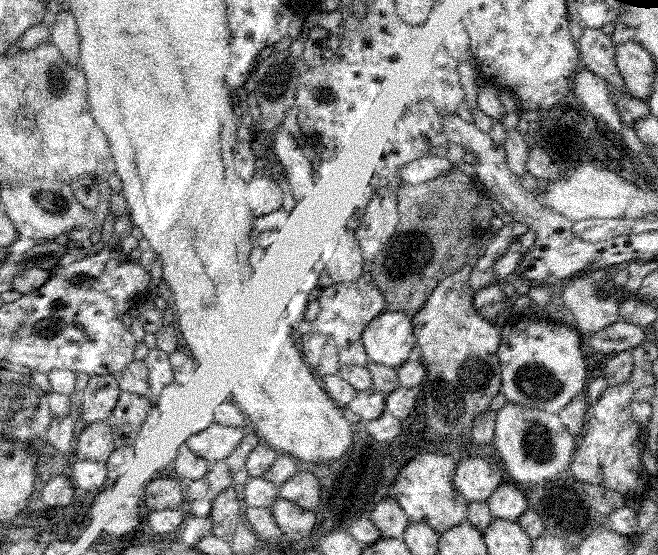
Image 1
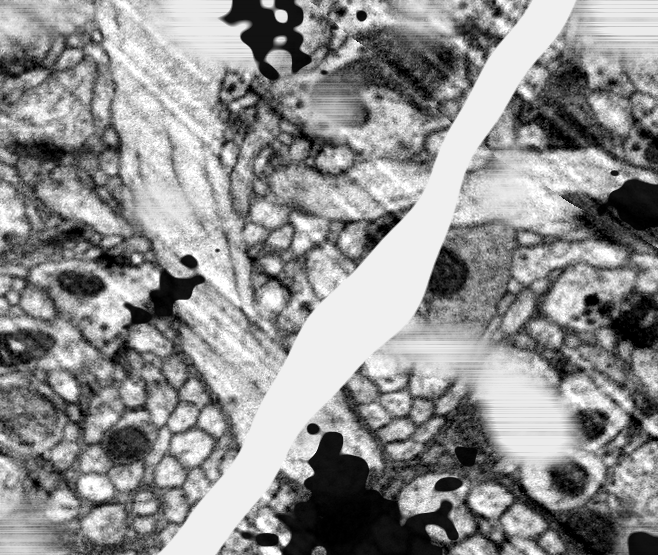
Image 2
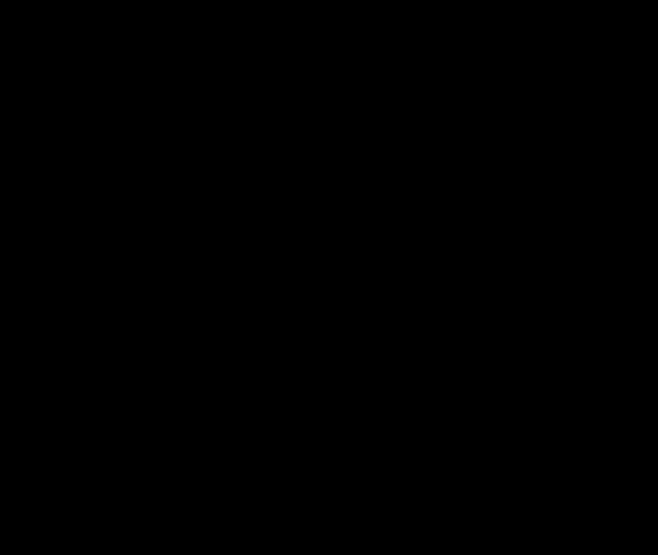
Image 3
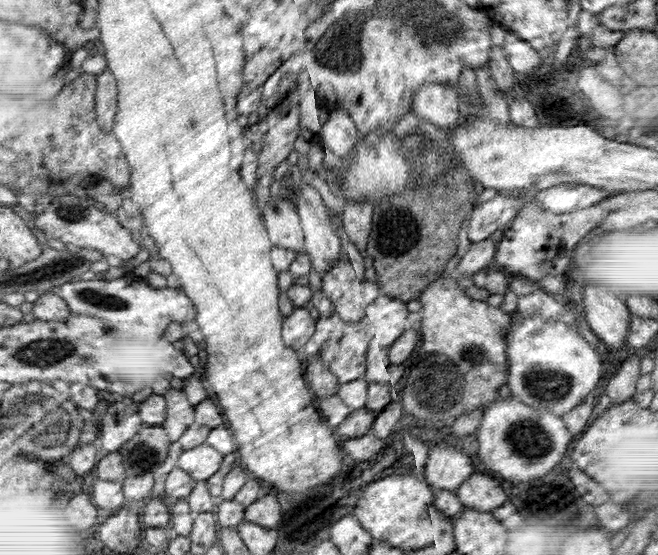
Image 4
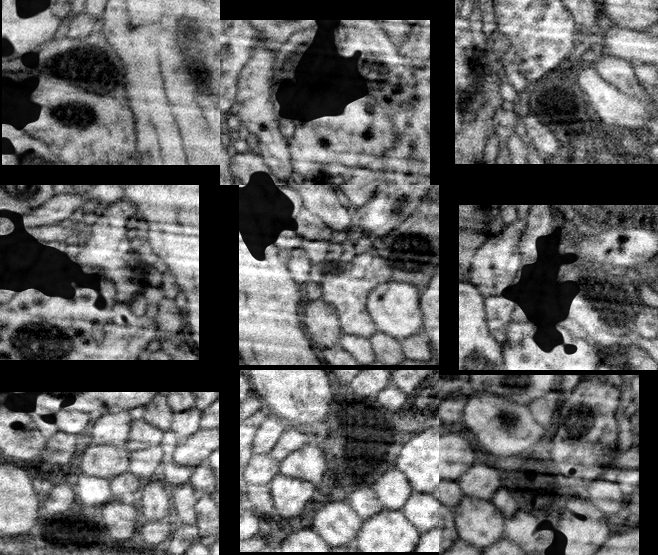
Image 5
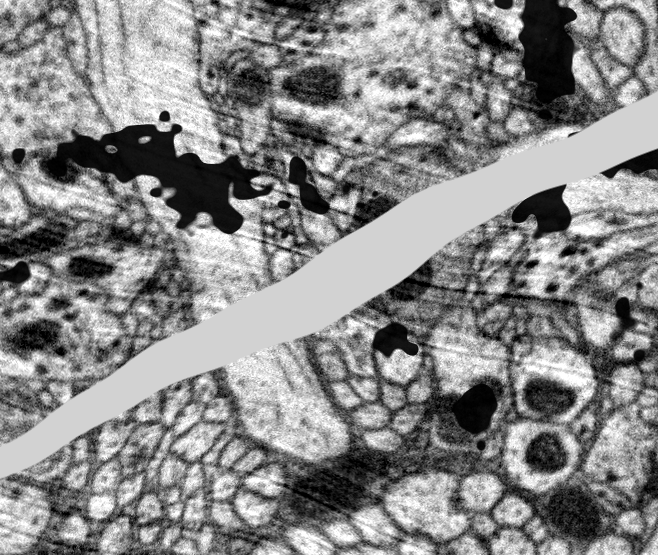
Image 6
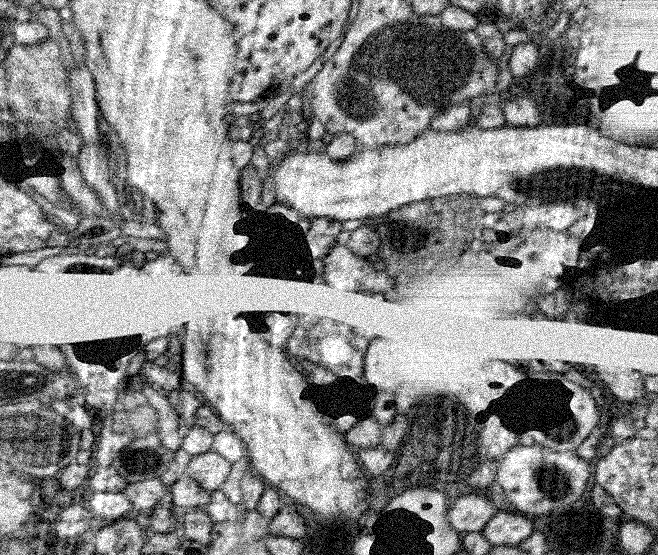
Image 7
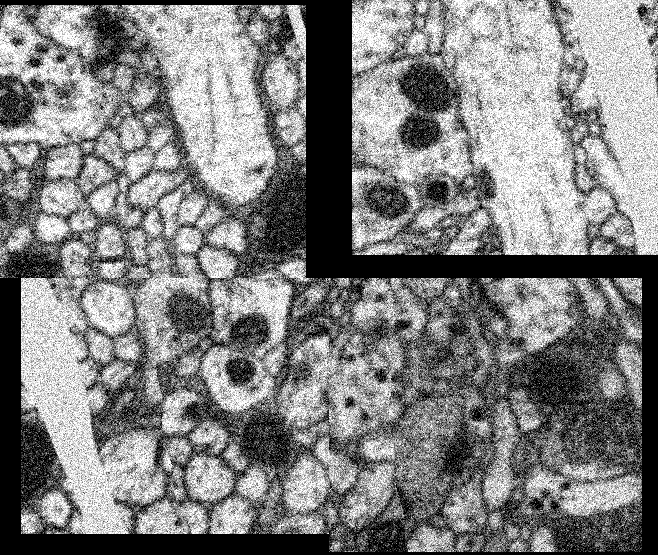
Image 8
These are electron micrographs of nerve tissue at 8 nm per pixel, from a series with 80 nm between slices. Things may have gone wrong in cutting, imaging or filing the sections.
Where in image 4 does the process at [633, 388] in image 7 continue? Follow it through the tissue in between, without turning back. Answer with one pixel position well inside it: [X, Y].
[607, 314]

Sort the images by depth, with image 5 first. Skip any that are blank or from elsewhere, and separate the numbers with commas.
5, 8, 1, 6, 4, 2, 7

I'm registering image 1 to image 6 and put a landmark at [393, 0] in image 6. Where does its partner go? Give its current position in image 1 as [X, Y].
[385, 23]

